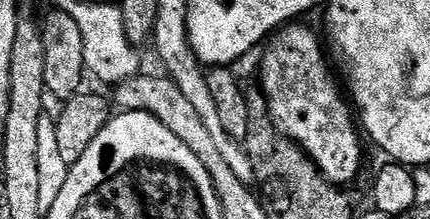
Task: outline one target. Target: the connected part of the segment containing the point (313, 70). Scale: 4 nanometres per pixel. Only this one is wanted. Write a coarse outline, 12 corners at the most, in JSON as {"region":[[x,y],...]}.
{"region":[[303,22],[257,80],[277,130],[340,186],[363,164],[356,113]]}

